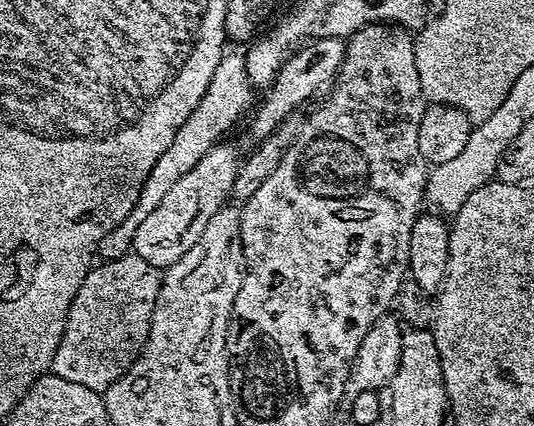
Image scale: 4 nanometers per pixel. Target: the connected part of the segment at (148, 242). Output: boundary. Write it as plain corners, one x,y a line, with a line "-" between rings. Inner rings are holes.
219,142
212,150
208,150
208,154
204,154
204,158
200,158
200,162
196,166
192,166
192,170
188,170
188,174
184,174
184,178
179,178
172,185
172,190
168,190
168,194
164,194
160,206
156,206
156,210
152,210
152,214
148,214
148,218
144,218
144,222
140,222
140,230
136,230
134,235
133,255
144,258
144,262
156,266
159,270
165,270
176,262
180,262
180,258
184,258
184,254
188,254
188,250
192,250
192,246
196,246
200,234
204,234
204,230
208,230
208,222
212,222
214,215
227,203
232,184
236,181
240,155
238,156
237,150
232,145
226,143

